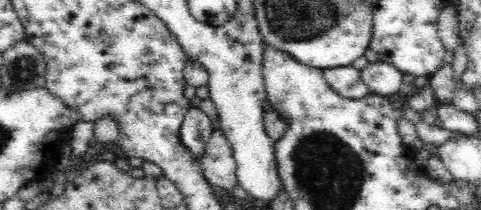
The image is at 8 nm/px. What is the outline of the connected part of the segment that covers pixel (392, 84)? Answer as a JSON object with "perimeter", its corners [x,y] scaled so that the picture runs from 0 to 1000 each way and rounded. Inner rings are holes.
{"perimeter":[[[786,290],[769,300],[751,333],[751,376],[761,395],[769,438],[778,452],[800,452],[817,467],[830,462],[836,419],[840,348],[817,305]]]}

